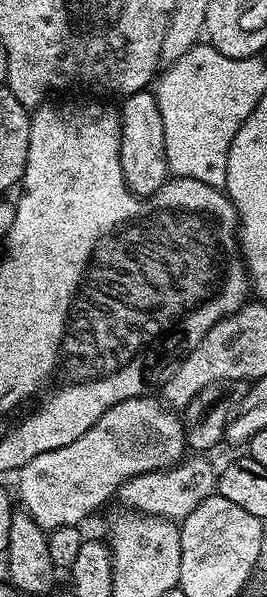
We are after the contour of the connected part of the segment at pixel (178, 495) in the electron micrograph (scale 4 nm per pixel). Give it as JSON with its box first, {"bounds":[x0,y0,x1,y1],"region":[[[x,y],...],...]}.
{"bounds":[119,455,218,522],"region":[[[189,455],[167,469],[135,475],[135,479],[121,485],[119,498],[125,504],[122,506],[134,513],[146,513],[152,517],[165,517],[169,521],[180,522],[191,515],[191,511],[195,511],[203,499],[214,496],[218,474],[215,469],[213,473],[212,467],[205,460],[201,455]]]}

